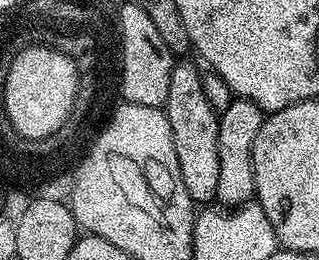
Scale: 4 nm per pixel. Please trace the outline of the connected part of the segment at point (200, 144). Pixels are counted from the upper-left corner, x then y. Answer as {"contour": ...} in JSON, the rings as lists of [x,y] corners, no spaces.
{"contour":[[[189,59],[178,60],[173,66],[171,91],[167,91],[163,112],[171,123],[175,155],[179,159],[179,175],[187,195],[191,195],[195,203],[209,203],[216,198],[219,187],[219,114],[207,103],[203,93],[202,70],[197,70],[191,62],[185,60]]]}

